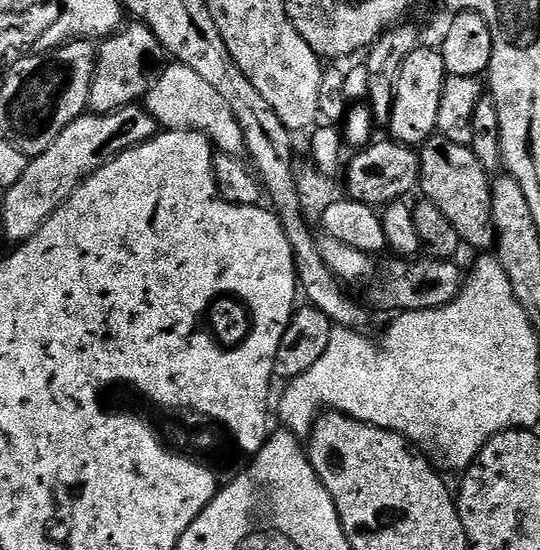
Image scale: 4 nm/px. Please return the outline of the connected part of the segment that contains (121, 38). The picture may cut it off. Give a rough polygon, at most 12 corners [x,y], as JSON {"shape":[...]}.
{"shape":[[127,23],[97,49],[88,108],[143,101],[155,34]]}

